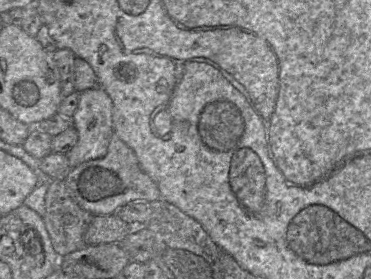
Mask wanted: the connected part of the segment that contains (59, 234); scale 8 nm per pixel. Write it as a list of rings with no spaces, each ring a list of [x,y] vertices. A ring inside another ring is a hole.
[[[64,180],[49,182],[43,219],[59,257],[85,246],[84,234],[93,216],[71,197]]]

